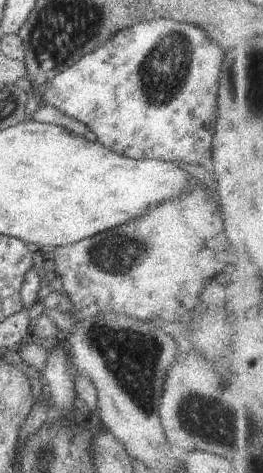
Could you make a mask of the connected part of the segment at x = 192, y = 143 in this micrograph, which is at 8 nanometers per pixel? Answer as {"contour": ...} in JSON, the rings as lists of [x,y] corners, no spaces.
{"contour":[[[154,18],[133,27],[117,32],[112,40],[108,40],[104,46],[98,47],[90,54],[87,54],[76,62],[74,66],[67,68],[57,74],[47,87],[39,87],[38,92],[42,92],[45,104],[55,106],[65,115],[84,123],[94,134],[97,140],[108,150],[122,154],[122,156],[136,158],[137,161],[142,158],[160,158],[160,160],[170,160],[170,162],[188,162],[188,164],[204,164],[211,156],[212,141],[214,132],[214,122],[217,119],[216,112],[216,94],[218,94],[218,78],[220,78],[220,64],[222,64],[224,52],[218,44],[214,44],[198,26],[172,19]]]}

